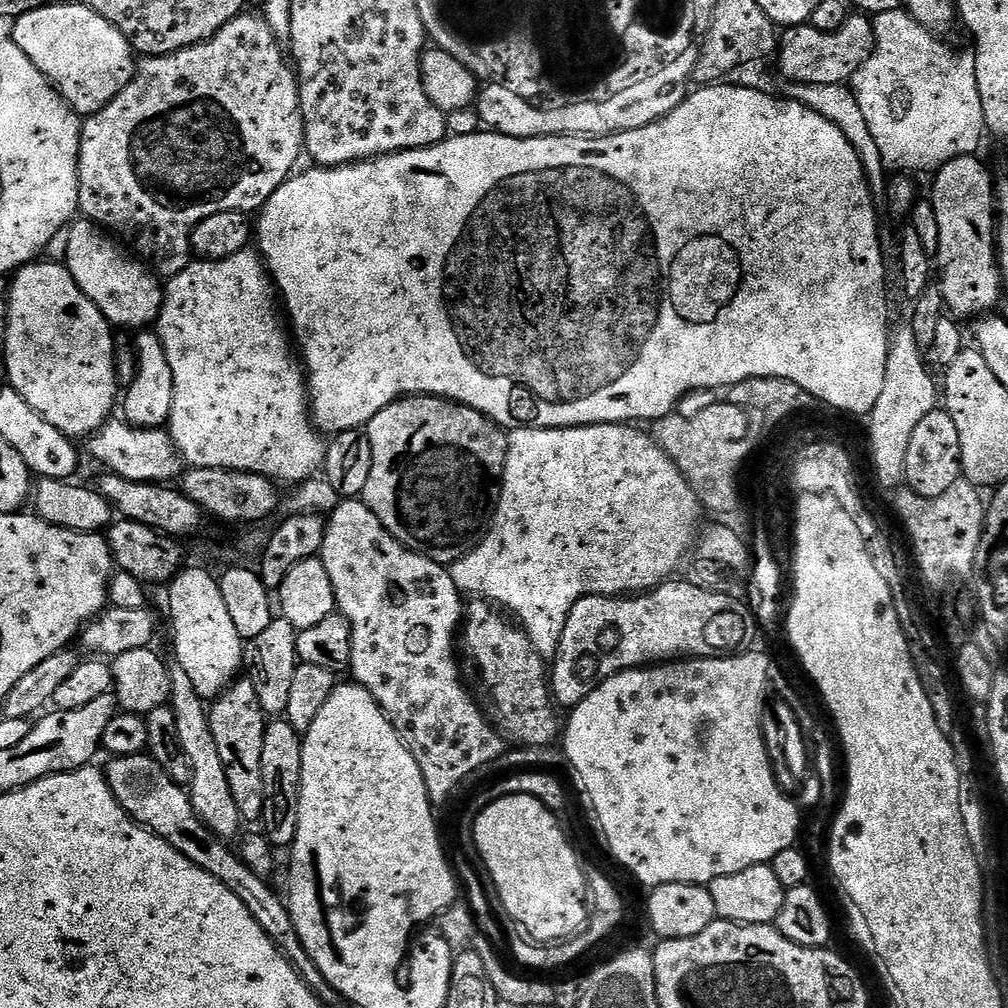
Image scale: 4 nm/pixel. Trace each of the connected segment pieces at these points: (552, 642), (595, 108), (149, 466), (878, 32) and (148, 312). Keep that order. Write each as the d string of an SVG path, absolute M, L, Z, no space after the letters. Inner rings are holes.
M587 424L577 428L511 429L508 432L508 453L504 463L504 478L500 482L498 499L494 504L488 531L484 533L479 544L471 550L465 551L461 560L456 560L450 565L454 586L458 586L460 593L476 592L472 594L511 613L518 621L519 627L523 628L524 633L530 638L534 650L538 650L538 654L545 662L555 661L568 615L580 599L584 596L627 597L629 594L650 592L667 581L673 575L671 572L680 563L682 563L681 565L685 563L684 555L687 552L689 555L690 549L693 547L694 537L697 535L696 523L699 522L700 516L702 517L702 505L696 497L696 491L690 487L688 480L680 473L676 463L659 448L655 439L649 433L647 436L646 433L639 432L636 428L639 427L628 424Z
M688 47L678 54L658 73L641 76L635 84L606 98L574 102L570 106L542 108L539 104L506 90L501 84L485 83L479 89L474 101L476 113L480 115L481 125L496 132L499 136L509 136L519 140L542 138L543 136L613 136L626 130L638 130L650 126L650 122L661 120L670 110L674 110L689 95L692 71L696 68L695 47Z
M112 418L97 432L91 433L88 442L93 458L105 464L108 467L105 469L113 476L121 476L130 482L167 485L181 475L180 451L164 428L136 428L123 418Z
M890 10L872 20L870 51L852 75L850 87L854 98L870 126L870 134L882 154L885 169L892 174L935 174L942 166L963 156L979 153L980 139L986 136L981 98L976 82L976 57L956 56L956 52L940 44L937 33L922 26L904 10Z
M87 218L77 219L67 229L67 236L67 270L86 298L98 306L109 324L117 329L144 330L159 321L160 308L164 304L164 288L161 281L139 259L129 255L105 229Z

